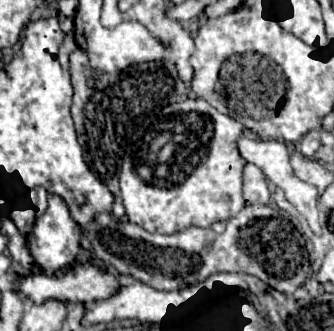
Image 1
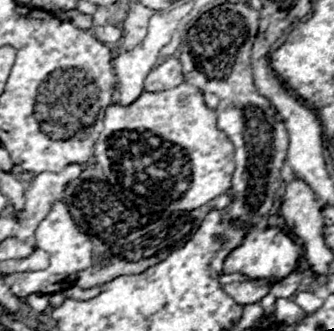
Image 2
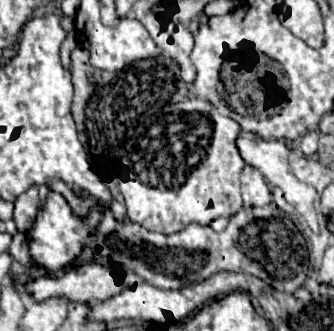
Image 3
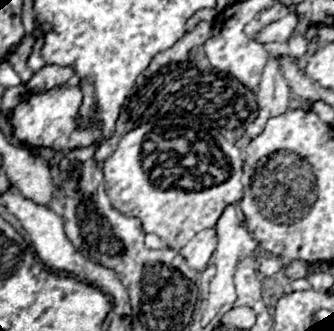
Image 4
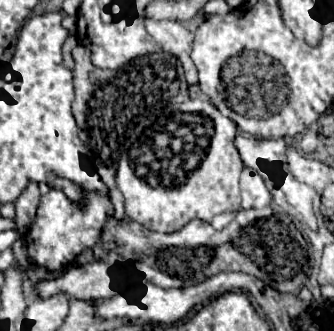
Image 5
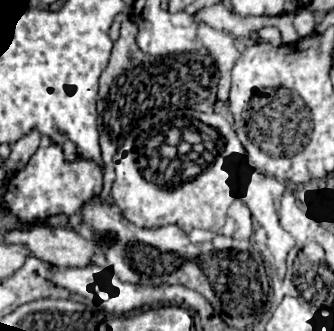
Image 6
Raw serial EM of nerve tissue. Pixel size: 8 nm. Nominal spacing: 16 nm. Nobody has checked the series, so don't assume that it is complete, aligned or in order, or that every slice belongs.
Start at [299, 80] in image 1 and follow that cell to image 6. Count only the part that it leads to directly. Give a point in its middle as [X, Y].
[293, 128]

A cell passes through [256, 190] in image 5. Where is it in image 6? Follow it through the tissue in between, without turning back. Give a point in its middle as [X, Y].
[239, 224]

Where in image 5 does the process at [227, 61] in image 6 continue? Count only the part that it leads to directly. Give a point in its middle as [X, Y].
[174, 38]

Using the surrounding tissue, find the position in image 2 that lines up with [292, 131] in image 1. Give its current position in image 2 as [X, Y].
[101, 54]

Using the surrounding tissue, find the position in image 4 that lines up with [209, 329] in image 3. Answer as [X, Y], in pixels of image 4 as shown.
[61, 296]

